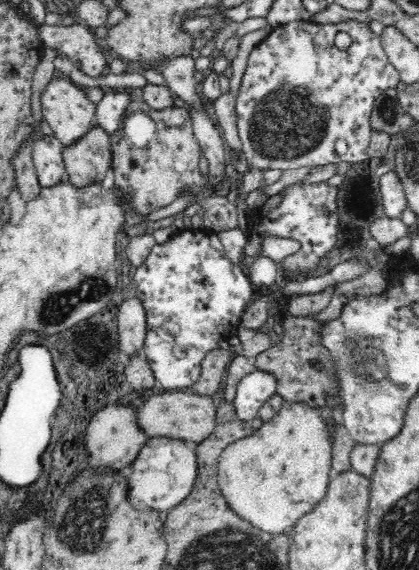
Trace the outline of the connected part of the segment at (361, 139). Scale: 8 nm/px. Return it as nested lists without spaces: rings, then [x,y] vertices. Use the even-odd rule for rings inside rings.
[[[343,20],[339,23],[315,24],[313,21],[294,21],[285,25],[273,28],[263,40],[261,40],[249,53],[247,60],[247,69],[241,81],[239,89],[236,91],[236,120],[238,127],[238,136],[242,141],[242,153],[247,160],[250,170],[246,171],[244,178],[241,179],[240,186],[237,186],[236,197],[242,197],[246,201],[248,193],[253,190],[259,190],[264,185],[263,170],[267,169],[299,169],[299,167],[317,165],[329,165],[329,163],[338,164],[341,161],[347,161],[351,165],[365,163],[370,158],[368,147],[371,139],[372,127],[370,124],[371,111],[374,109],[375,99],[389,88],[395,88],[400,81],[400,74],[394,69],[385,54],[380,35],[375,34],[368,23],[358,20]],[[337,33],[349,33],[352,41],[351,45],[345,50],[339,49],[335,45],[335,35]]]

